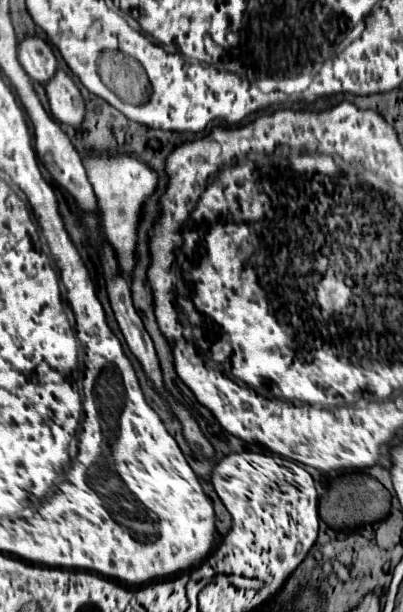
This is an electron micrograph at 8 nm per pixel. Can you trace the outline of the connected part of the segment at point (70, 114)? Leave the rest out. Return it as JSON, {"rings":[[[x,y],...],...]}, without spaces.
{"rings":[[[56,70],[56,74],[44,84],[52,116],[68,126],[78,126],[84,116],[84,100],[80,90],[72,82],[72,78],[64,70]]]}

